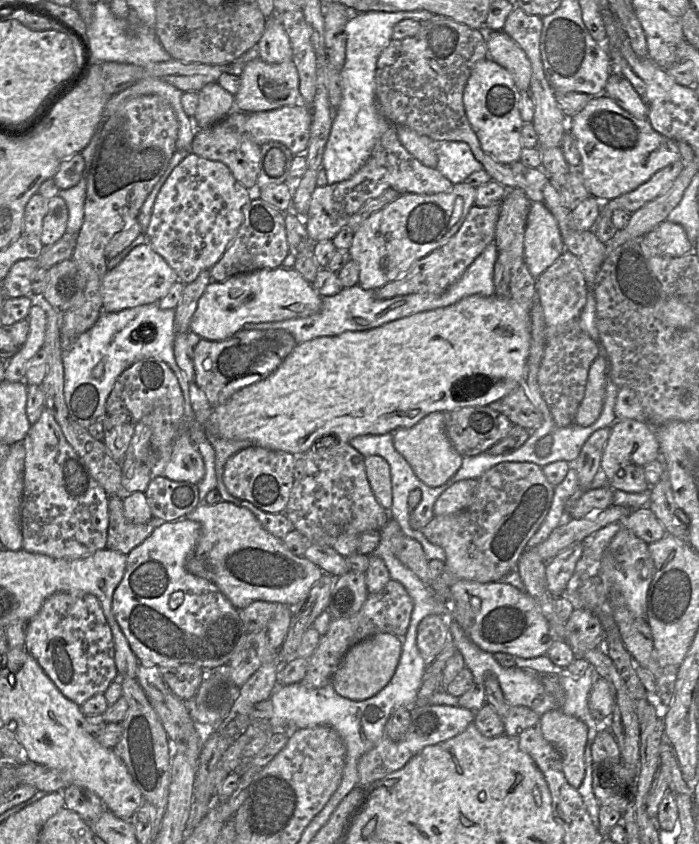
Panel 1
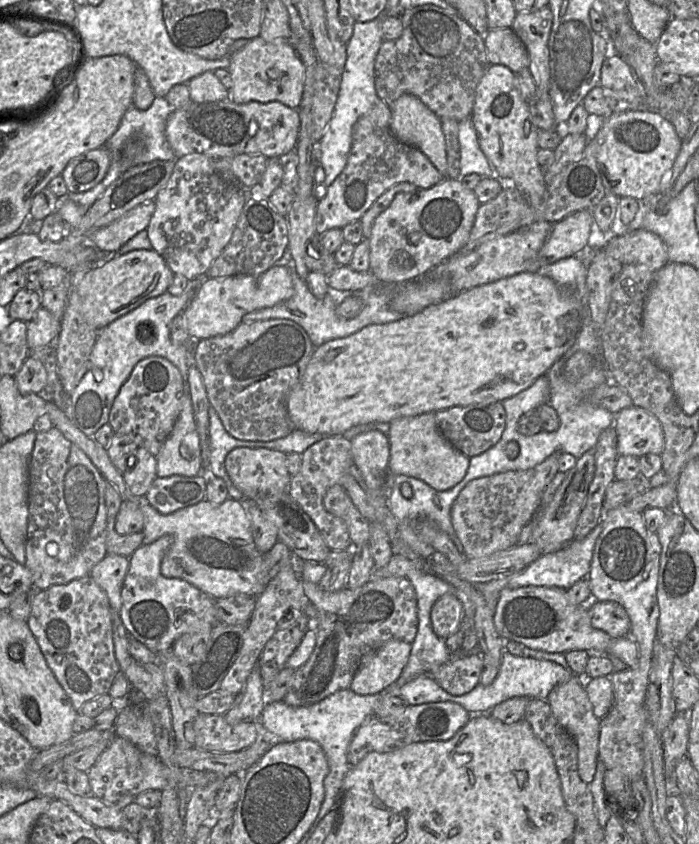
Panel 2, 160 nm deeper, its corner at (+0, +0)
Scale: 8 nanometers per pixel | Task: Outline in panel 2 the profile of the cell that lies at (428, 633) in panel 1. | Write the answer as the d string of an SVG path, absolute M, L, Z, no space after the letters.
M455 592L441 596L431 608L431 624L434 633L441 639L447 639L458 631L464 607Z

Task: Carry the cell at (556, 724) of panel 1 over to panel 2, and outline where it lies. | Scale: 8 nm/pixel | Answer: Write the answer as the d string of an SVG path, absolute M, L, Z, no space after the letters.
M572 675L566 681L555 686L546 700L558 723L574 738L578 747L578 773L587 784L594 779L599 750L600 722L593 713L593 706L585 690L583 676Z

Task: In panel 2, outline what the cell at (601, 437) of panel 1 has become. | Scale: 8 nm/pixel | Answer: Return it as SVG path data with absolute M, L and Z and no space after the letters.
M594 447L577 459L575 466L566 473L565 479L555 491L536 527L533 529L529 543L536 545L542 555L557 552L573 540L579 515L594 478L595 454L596 449Z

